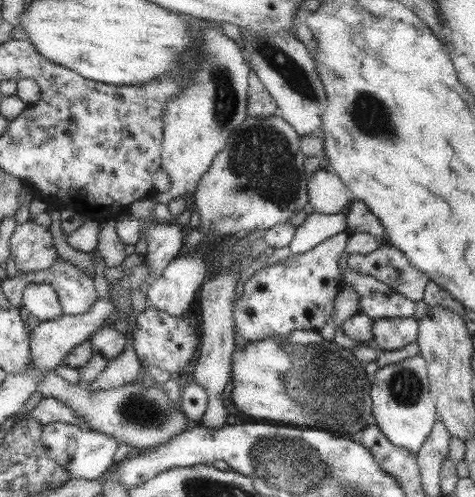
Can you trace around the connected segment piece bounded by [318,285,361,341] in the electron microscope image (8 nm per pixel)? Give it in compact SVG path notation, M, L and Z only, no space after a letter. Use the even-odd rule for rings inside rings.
M342 285L339 288L339 294L335 298L335 312L332 313L327 325L318 330L318 333L325 339L333 341L336 335L336 329L340 327L348 318L356 316L361 312L360 295L356 289L348 285Z

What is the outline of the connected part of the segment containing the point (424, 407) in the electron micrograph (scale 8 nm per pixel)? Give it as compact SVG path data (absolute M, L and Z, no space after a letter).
M418 353L400 362L379 367L372 383L372 400L375 404L375 425L394 446L416 455L427 442L438 420L437 400L432 396L424 357Z

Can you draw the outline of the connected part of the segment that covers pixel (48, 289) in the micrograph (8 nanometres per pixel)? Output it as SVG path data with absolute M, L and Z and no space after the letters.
M32 283L25 292L25 308L43 323L66 315L59 292L48 283Z

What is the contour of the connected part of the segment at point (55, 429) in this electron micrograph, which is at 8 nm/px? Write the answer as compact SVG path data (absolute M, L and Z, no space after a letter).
M55 422L45 425L45 441L52 458L58 459L72 471L73 478L98 480L116 464L116 452L120 448L116 435L106 434L97 430L87 430L76 424Z

